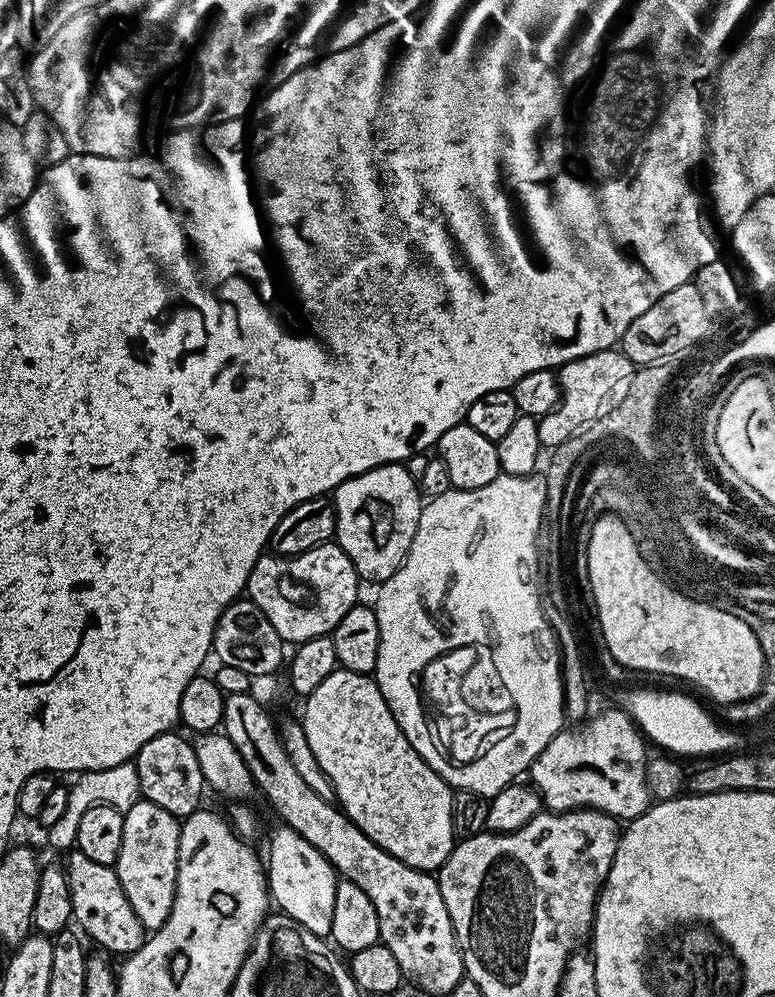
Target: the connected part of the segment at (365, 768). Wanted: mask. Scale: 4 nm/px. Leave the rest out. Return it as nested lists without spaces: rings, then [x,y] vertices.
[[[337,667],[303,704],[306,742],[310,742],[318,766],[322,766],[326,778],[332,783],[339,807],[378,847],[406,862],[406,866],[430,873],[439,870],[458,840],[452,827],[453,789],[416,753],[414,746],[410,746],[375,679]]]

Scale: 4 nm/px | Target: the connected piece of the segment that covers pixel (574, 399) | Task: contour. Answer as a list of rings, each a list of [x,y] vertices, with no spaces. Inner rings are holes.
[[[619,350],[586,354],[582,358],[560,365],[558,369],[560,382],[558,406],[550,410],[550,414],[541,416],[536,421],[541,449],[551,450],[561,445],[580,429],[610,414],[629,393],[637,373],[638,366],[630,362],[630,358],[626,358],[626,354]]]

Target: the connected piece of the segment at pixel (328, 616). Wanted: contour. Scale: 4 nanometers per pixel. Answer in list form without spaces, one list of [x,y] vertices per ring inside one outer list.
[[[329,542],[314,546],[297,556],[275,554],[261,556],[254,570],[248,575],[246,596],[258,606],[258,610],[262,610],[262,614],[266,614],[270,626],[278,630],[281,638],[289,645],[295,646],[310,638],[331,634],[338,626],[338,622],[346,618],[346,610],[350,610],[357,604],[359,596],[356,595],[359,594],[360,587],[362,587],[362,581],[357,576],[350,558],[336,542]]]

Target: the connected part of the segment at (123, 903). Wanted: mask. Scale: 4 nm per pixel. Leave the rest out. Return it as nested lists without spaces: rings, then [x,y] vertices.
[[[78,850],[69,851],[66,857],[68,857],[66,871],[70,882],[70,902],[75,927],[85,937],[88,935],[98,947],[105,948],[100,949],[105,953],[117,952],[120,958],[127,958],[137,952],[144,945],[146,930],[142,922],[138,922],[134,906],[130,906],[130,898],[126,898],[122,882],[118,882],[115,867],[102,866],[102,862],[93,862]]]

